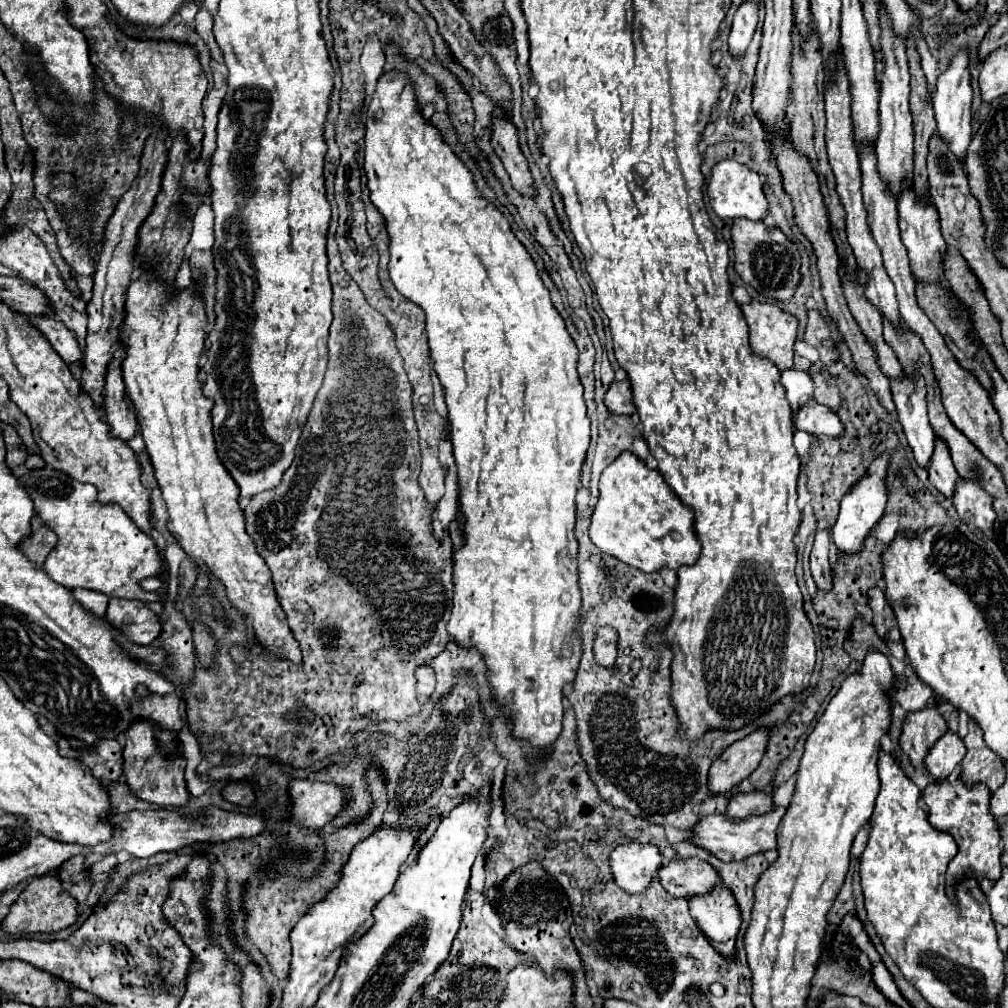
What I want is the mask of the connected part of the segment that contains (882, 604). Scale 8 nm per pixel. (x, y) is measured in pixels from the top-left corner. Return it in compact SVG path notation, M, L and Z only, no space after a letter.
M874 587L874 589L868 593L868 605L870 605L872 613L874 613L872 625L876 627L876 633L886 641L886 639L888 639L886 635L888 635L888 631L896 625L896 619L894 619L892 607L888 605L884 593L882 593L878 587Z

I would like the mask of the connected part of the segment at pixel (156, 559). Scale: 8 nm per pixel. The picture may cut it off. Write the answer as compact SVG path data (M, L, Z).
M52 467L32 469L18 477L28 495L32 495L36 515L58 535L56 547L48 553L44 571L48 577L68 589L84 587L102 591L108 597L162 601L156 593L140 589L140 581L162 571L162 559L156 543L142 533L118 505L98 503L96 487L80 483Z

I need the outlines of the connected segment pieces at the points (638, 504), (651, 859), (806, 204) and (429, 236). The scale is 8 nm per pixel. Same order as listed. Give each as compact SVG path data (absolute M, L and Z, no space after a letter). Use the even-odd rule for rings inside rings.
M622 451L602 473L600 477L600 497L592 515L590 525L592 543L616 559L624 561L630 567L636 567L646 573L660 571L662 567L678 569L680 565L692 565L700 555L700 543L694 533L694 513L690 507L682 505L676 493L666 485L664 477L650 469L638 455L632 451Z
M626 843L618 845L610 853L610 865L616 885L628 893L640 893L652 879L656 871L664 865L664 857L654 843Z
M774 141L774 151L778 155L778 169L780 169L782 179L784 179L784 189L790 195L792 205L794 205L794 221L796 221L796 227L812 243L812 249L814 249L814 255L816 255L816 267L818 267L818 275L820 275L820 283L822 283L822 297L826 301L826 309L828 309L832 321L838 325L838 331L842 335L842 341L848 345L848 349L852 353L852 361L856 365L856 371L862 373L868 379L868 383L870 383L872 391L876 393L880 405L888 413L894 413L894 403L892 403L892 393L890 393L890 381L876 367L874 351L868 345L866 337L862 335L856 319L848 311L848 305L846 305L846 299L844 299L844 291L842 291L842 283L840 283L840 275L838 275L840 257L836 253L836 245L834 245L832 235L830 235L828 211L826 211L824 201L822 201L822 193L820 193L820 187L818 187L818 177L810 169L808 161L800 153L796 153L796 149L792 147L790 141Z
M390 71L378 79L378 87L368 105L364 123L366 123L364 169L368 177L370 199L378 207L378 211L384 215L388 235L392 241L390 243L390 279L394 287L406 299L414 301L426 311L430 359L434 361L434 371L444 387L444 397L448 405L450 439L454 445L454 459L458 467L458 503L460 503L460 513L464 517L464 545L454 550L452 554L454 607L448 621L448 633L458 643L458 647L466 647L466 649L474 647L482 655L488 669L486 679L492 685L492 695L498 695L500 701L508 701L508 711L514 717L512 735L516 739L530 743L536 749L544 749L550 753L562 731L564 687L574 683L576 671L582 659L582 639L574 643L570 657L562 655L562 643L564 643L568 625L578 627L582 619L580 615L582 593L580 593L580 583L578 583L578 541L574 537L574 525L576 525L576 493L578 493L578 483L582 479L582 463L586 459L586 451L590 445L590 419L586 415L586 405L582 399L582 383L576 373L578 349L566 331L564 319L552 305L548 289L544 287L538 275L538 269L532 257L528 255L526 247L514 237L506 217L476 191L472 173L442 141L440 133L420 115L418 103L412 93L412 85L406 79L406 75L398 71Z

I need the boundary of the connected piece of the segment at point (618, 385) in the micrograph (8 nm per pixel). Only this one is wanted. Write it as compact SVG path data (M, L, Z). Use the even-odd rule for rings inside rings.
M612 381L610 389L604 395L604 403L610 409L610 413L616 415L632 415L636 411L634 401L632 401L632 387L630 381Z

